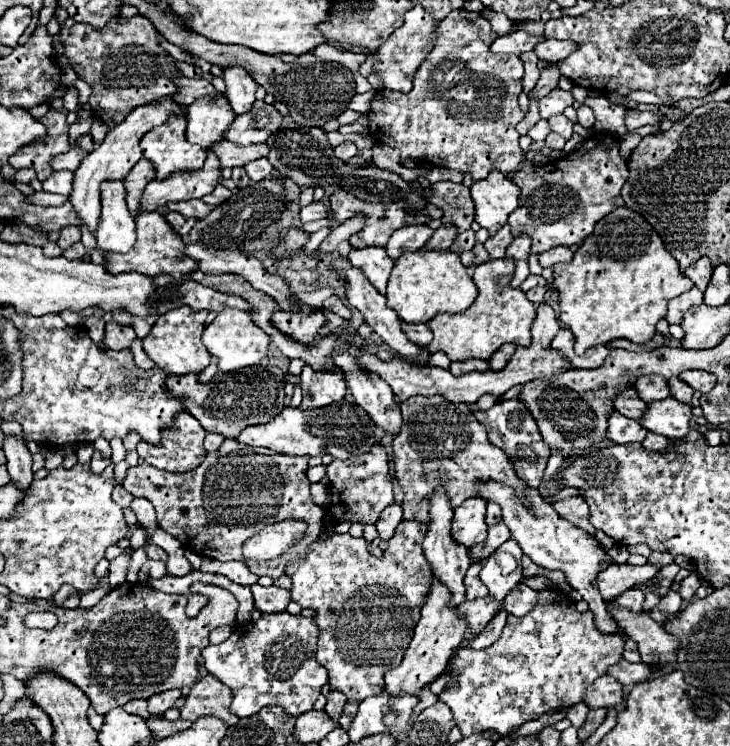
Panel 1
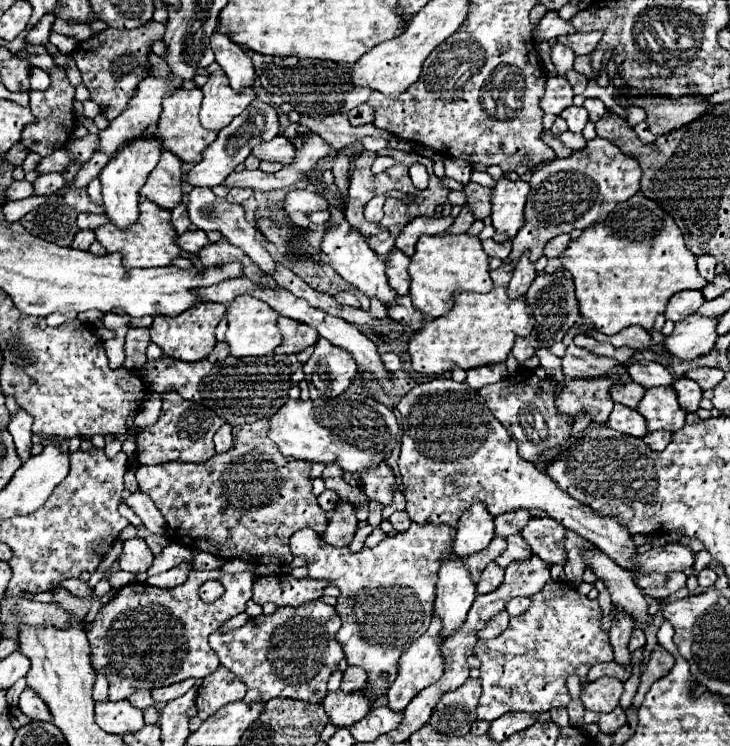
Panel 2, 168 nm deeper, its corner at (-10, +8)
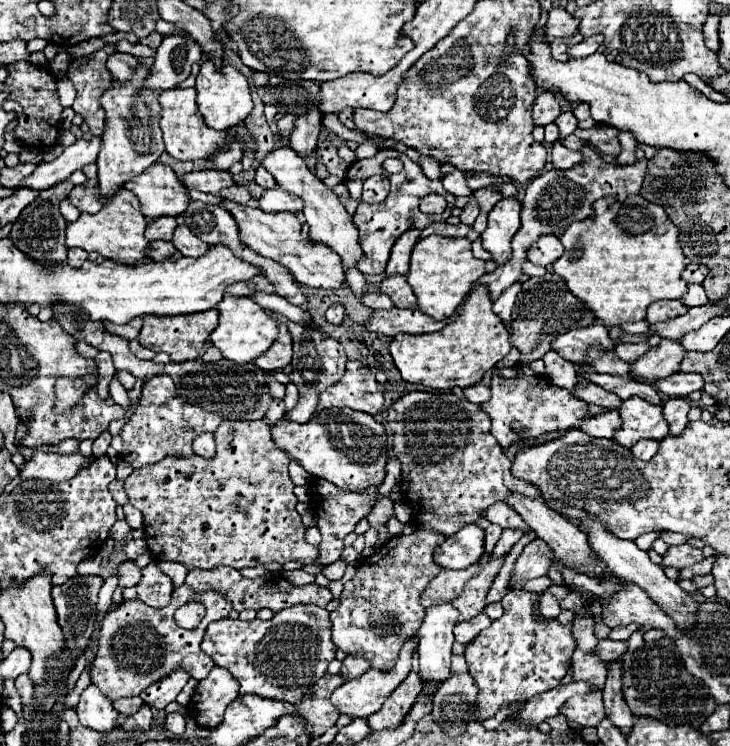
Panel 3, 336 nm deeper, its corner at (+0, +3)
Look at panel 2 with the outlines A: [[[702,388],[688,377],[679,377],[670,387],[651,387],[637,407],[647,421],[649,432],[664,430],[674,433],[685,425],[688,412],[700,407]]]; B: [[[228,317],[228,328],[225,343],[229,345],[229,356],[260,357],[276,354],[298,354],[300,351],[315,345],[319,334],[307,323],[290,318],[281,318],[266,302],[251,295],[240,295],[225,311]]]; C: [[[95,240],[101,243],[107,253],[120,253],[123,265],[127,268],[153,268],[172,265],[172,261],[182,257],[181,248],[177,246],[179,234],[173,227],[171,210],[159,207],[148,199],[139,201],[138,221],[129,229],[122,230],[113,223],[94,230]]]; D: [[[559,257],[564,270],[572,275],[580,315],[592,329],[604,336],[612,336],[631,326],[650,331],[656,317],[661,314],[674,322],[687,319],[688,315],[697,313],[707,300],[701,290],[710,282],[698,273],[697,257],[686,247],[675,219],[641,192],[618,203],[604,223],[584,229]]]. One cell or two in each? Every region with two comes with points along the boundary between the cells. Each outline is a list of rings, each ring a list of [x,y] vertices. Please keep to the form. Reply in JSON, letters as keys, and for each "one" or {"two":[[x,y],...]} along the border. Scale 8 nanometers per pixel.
{"A":{"two":[[672,386],[676,393],[677,401],[687,412]]},"B":{"two":[[280,317],[276,321],[276,325],[280,332],[281,340],[274,350],[275,352]]},"C":"one","D":{"two":[[700,290],[697,288],[679,290],[668,301],[663,313]]}}

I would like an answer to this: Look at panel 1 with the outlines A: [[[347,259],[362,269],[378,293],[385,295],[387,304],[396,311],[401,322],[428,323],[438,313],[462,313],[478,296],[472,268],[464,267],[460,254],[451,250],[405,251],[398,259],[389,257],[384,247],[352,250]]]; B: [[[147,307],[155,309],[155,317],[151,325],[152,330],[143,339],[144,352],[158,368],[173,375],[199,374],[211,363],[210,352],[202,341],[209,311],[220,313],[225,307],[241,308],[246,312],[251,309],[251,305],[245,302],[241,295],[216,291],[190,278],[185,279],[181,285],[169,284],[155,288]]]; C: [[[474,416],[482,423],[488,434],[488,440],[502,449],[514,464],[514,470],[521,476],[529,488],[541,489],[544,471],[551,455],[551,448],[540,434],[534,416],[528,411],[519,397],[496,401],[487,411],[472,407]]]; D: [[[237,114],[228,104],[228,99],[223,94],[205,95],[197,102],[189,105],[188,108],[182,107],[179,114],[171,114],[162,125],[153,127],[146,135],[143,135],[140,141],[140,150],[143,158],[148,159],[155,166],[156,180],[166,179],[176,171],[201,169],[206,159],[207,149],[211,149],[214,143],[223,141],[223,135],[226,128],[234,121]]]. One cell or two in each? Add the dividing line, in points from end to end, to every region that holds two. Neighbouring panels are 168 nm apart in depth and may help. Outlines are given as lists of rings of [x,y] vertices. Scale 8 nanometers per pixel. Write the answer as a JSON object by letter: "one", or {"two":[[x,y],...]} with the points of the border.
{"A":{"two":[[395,260],[388,275],[385,294]]},"B":{"two":[[208,311],[202,309],[194,310],[187,305],[182,305],[155,317]]},"C":"one","D":{"two":[[187,108],[185,138],[206,150]]}}

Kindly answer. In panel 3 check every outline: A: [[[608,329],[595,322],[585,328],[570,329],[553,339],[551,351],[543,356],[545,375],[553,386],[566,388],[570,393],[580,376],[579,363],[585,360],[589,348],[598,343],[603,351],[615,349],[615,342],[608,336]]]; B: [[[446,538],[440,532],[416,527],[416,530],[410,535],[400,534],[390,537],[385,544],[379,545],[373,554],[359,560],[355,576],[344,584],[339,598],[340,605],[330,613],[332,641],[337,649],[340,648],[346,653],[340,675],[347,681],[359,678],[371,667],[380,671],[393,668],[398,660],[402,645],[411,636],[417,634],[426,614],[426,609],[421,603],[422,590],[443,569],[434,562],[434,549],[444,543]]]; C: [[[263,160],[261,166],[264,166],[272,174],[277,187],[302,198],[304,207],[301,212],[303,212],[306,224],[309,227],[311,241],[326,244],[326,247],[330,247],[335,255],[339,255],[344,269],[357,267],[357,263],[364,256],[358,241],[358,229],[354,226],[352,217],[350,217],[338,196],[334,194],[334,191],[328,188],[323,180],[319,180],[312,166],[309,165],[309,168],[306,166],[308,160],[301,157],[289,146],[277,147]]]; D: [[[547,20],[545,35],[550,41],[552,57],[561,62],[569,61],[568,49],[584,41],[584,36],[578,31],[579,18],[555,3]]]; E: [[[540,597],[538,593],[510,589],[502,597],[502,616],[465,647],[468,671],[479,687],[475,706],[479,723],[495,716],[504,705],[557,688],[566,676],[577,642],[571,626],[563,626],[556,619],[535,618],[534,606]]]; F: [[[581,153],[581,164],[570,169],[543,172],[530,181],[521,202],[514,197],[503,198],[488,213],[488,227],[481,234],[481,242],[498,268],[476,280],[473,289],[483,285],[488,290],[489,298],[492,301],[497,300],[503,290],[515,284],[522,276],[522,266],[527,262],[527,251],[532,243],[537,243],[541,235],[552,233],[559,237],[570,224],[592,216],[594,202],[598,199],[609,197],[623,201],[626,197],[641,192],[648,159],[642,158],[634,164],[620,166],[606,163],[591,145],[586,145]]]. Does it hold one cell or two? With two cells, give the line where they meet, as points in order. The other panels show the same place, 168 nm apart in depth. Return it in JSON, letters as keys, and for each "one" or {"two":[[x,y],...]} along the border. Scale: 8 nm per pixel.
{"A":{"two":[[551,351],[555,351],[562,358],[568,359],[577,366]]},"B":{"two":[[346,655],[360,654],[371,666]]},"C":"one","D":{"two":[[577,31],[567,37],[556,37],[550,42]]},"E":"one","F":{"two":[[521,202],[520,224],[510,243],[511,255],[498,266]]}}

